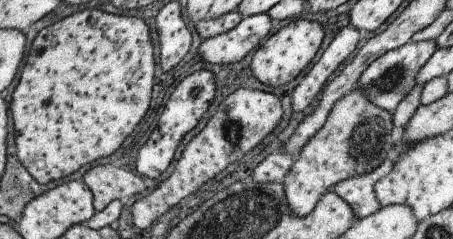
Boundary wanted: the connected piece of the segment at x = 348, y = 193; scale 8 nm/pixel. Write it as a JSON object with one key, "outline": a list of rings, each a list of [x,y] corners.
{"outline":[[[392,158],[386,159],[375,170],[339,181],[333,188],[341,198],[348,202],[359,220],[381,208],[374,184],[392,171],[393,164]]]}

